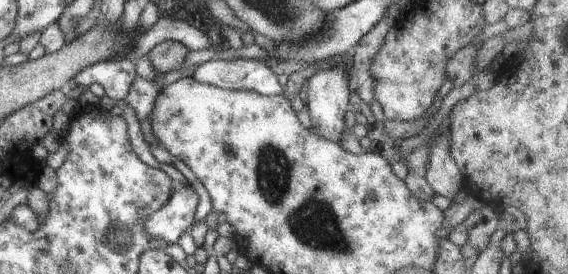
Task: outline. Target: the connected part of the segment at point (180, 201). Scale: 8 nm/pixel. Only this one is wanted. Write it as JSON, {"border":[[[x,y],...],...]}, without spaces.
{"border":[[[173,181],[172,185],[172,197],[144,223],[151,236],[166,240],[166,244],[177,243],[181,234],[194,224],[193,216],[199,202],[199,196],[190,183]]]}

